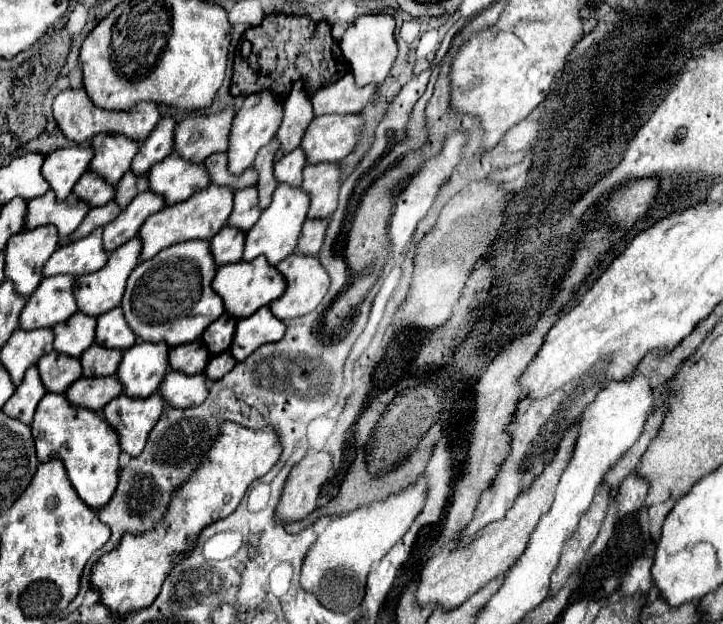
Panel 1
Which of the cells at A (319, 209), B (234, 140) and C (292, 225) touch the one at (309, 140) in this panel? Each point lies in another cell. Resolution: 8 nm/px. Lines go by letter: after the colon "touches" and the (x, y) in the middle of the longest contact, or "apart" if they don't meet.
A: touches (322, 162)
B: apart
C: apart

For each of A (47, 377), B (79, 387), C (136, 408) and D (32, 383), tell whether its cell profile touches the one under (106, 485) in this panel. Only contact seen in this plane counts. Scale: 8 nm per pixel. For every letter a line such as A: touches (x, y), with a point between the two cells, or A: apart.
A: touches (55, 392)
B: touches (78, 406)
C: touches (111, 430)
D: touches (35, 408)

